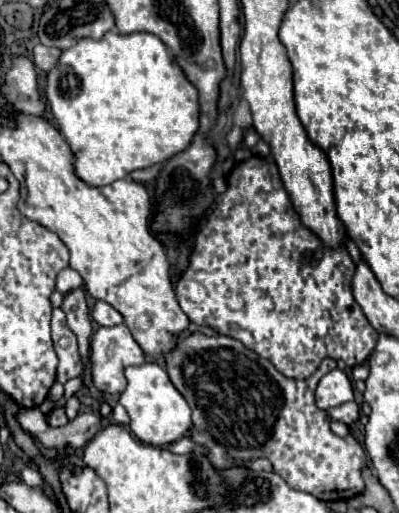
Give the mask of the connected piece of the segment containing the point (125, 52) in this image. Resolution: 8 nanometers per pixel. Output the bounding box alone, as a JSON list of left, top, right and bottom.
[45,31,199,187]

